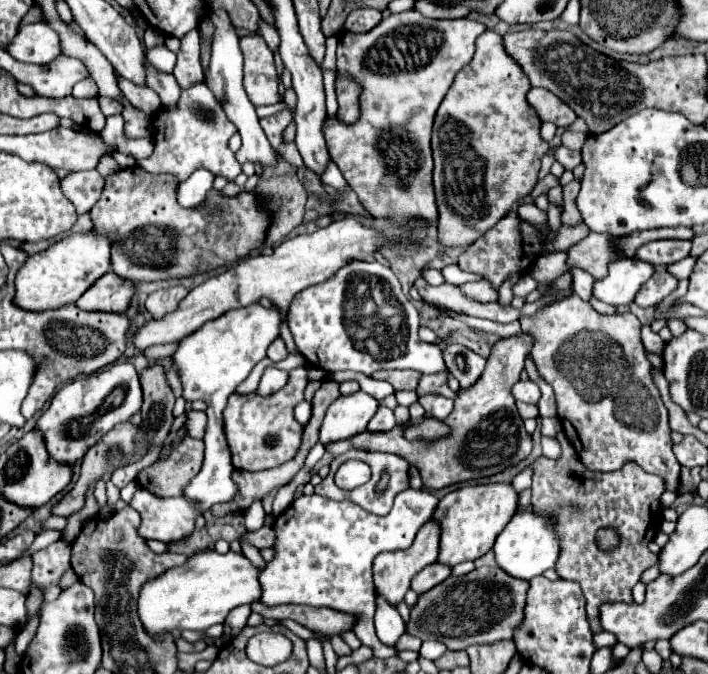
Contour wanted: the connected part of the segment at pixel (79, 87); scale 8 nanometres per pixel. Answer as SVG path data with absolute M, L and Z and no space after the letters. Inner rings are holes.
M92 78L80 80L80 82L74 86L72 94L74 94L74 96L78 96L78 98L84 98L84 96L94 96L94 94L96 94L96 84L94 84L94 80L92 80Z

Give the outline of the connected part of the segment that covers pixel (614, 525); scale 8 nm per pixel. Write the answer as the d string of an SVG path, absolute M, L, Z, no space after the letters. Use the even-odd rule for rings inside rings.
M560 430L556 438L562 446L560 458L552 460L540 456L532 464L532 510L556 518L560 556L554 568L560 578L580 584L586 598L590 628L592 632L602 632L602 624L598 620L600 606L606 602L632 604L632 588L640 580L640 574L658 562L658 556L648 550L648 542L654 538L662 522L660 496L664 492L664 482L654 474L644 472L636 462L626 462L616 472L594 472L592 478L584 478L578 472L588 470L580 462L564 430ZM600 528L612 528L620 536L620 544L616 548L602 550L596 540L596 532Z

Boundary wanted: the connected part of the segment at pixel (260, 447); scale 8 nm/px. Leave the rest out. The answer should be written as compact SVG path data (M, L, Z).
M294 368L290 370L290 378L288 384L284 388L280 388L278 392L270 394L270 396L260 396L256 392L250 394L232 394L226 408L224 408L224 432L226 432L226 440L232 452L232 464L238 470L266 470L266 468L274 468L280 466L288 460L292 460L300 448L302 442L302 426L296 422L294 418L294 406L298 402L304 400L304 388L308 384L308 372L306 368Z

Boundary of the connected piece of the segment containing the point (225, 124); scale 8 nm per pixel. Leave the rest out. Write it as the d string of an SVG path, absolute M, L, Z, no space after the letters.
M200 82L190 90L182 90L178 110L160 110L154 116L156 148L150 158L138 160L138 164L152 174L172 174L178 182L184 182L200 166L210 170L214 176L224 176L228 182L234 182L234 178L242 174L242 164L228 146L234 132L234 124L226 118L226 114L222 114L218 102L214 102L214 94L210 94L206 84Z

